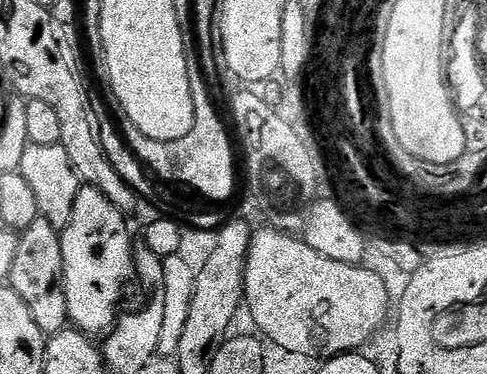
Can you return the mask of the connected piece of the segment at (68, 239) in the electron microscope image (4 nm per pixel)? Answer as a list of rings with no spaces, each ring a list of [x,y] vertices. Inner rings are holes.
[[[83,186],[75,198],[75,210],[71,210],[71,222],[61,232],[63,246],[63,286],[67,298],[69,319],[80,331],[97,338],[108,333],[117,323],[121,304],[121,295],[125,292],[125,283],[134,279],[133,254],[135,243],[129,233],[129,224],[120,207],[102,189]]]

